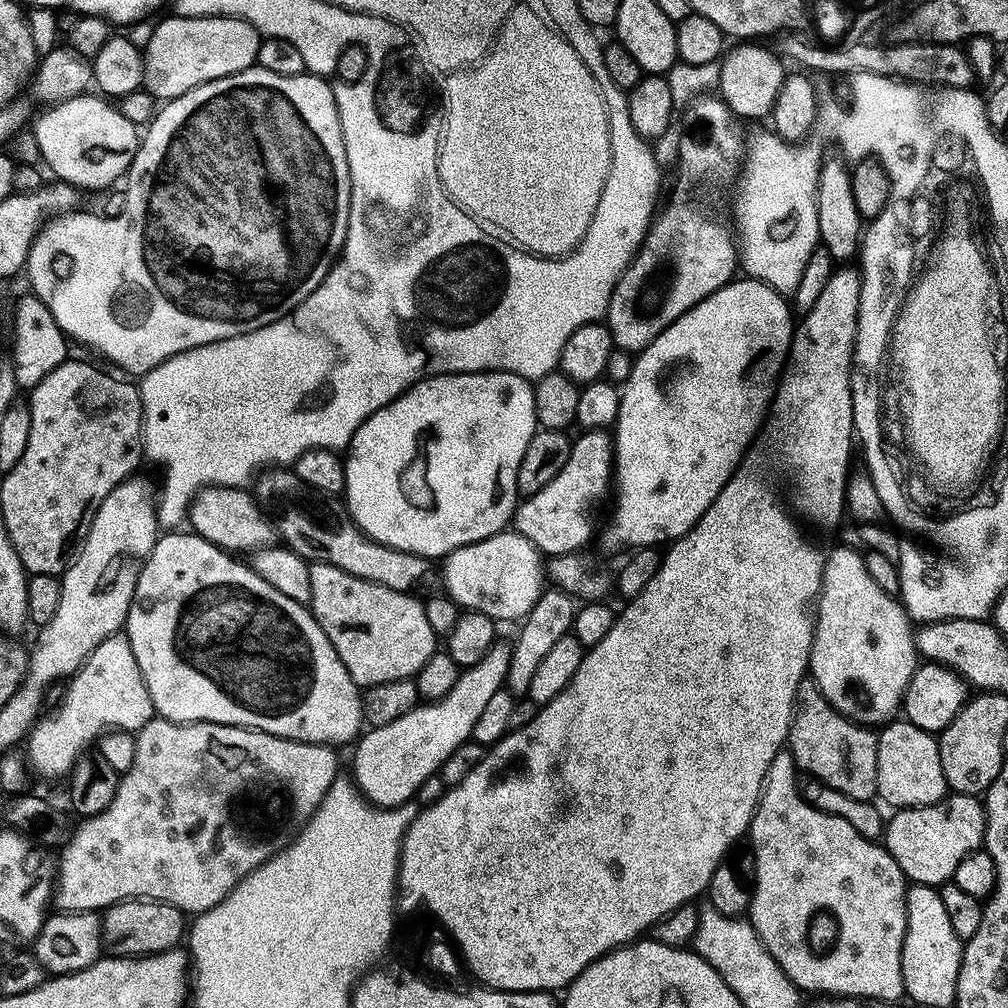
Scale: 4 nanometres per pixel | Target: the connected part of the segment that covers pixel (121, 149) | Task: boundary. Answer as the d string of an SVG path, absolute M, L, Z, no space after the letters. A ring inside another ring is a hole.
M83 94L45 107L44 113L34 120L41 161L45 165L48 163L57 181L73 184L81 190L108 188L119 176L121 179L131 168L142 139L137 125L124 118L115 103L90 95Z

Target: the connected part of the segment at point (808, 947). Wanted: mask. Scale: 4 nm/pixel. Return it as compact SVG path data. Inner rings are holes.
M782 750L770 762L770 766L764 772L764 783L760 793L760 800L756 803L756 811L752 813L750 825L750 837L752 836L752 852L756 855L756 885L753 883L750 888L750 923L754 930L760 935L760 940L770 950L770 954L782 966L782 970L788 975L788 979L797 986L802 986L805 993L831 994L833 997L858 996L866 1000L890 1000L899 1001L899 996L905 995L904 979L902 978L902 946L908 919L906 918L906 894L910 884L904 872L894 862L883 843L867 840L846 822L837 816L826 814L804 801L798 787L798 769L791 752ZM812 924L820 928L825 924L832 928L836 924L836 937L824 945L820 940L812 940Z

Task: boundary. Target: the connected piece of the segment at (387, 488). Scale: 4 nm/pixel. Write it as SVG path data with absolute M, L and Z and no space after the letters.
M445 372L438 376L425 376L423 380L413 384L400 396L393 398L386 406L382 406L354 434L351 444L346 449L344 466L344 486L342 495L348 499L346 512L353 524L376 544L384 544L394 550L409 552L415 556L443 558L449 556L467 544L490 538L496 532L505 531L513 519L518 493L516 479L518 466L522 462L522 454L526 454L526 446L530 446L530 438L538 430L536 411L534 410L533 385L513 372Z

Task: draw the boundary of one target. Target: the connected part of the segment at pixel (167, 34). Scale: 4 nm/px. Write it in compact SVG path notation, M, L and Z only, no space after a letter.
M169 14L154 24L148 43L143 45L143 91L156 102L167 102L211 80L233 76L255 65L261 39L253 24L237 16Z

